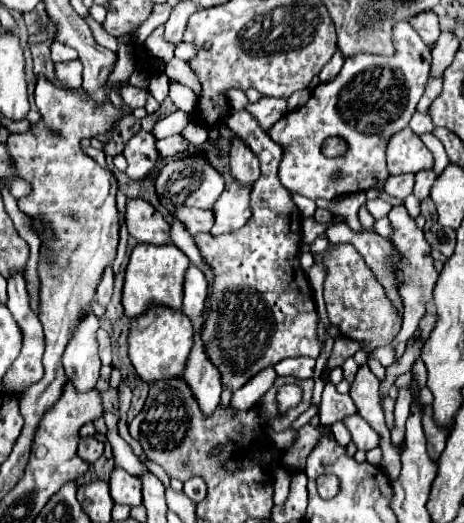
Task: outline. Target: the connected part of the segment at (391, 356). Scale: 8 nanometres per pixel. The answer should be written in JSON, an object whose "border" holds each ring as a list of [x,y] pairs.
{"border":[[[388,344],[384,347],[376,348],[369,357],[377,358],[386,368],[396,362],[396,351],[391,344]]]}

